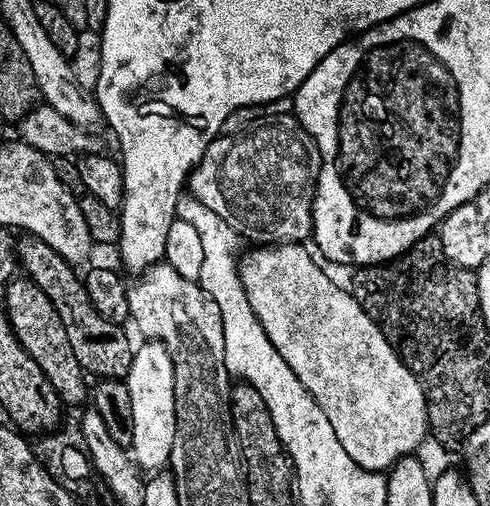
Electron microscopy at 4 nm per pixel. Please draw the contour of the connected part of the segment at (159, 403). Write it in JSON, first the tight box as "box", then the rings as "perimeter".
{"box":[126,342,175,474],"perimeter":[[[143,342],[134,349],[129,374],[126,376],[129,386],[129,399],[133,401],[133,442],[130,455],[144,473],[154,474],[168,467],[173,450],[173,434],[175,433],[175,379],[173,378],[173,362],[169,358],[169,350],[158,342]]]}

